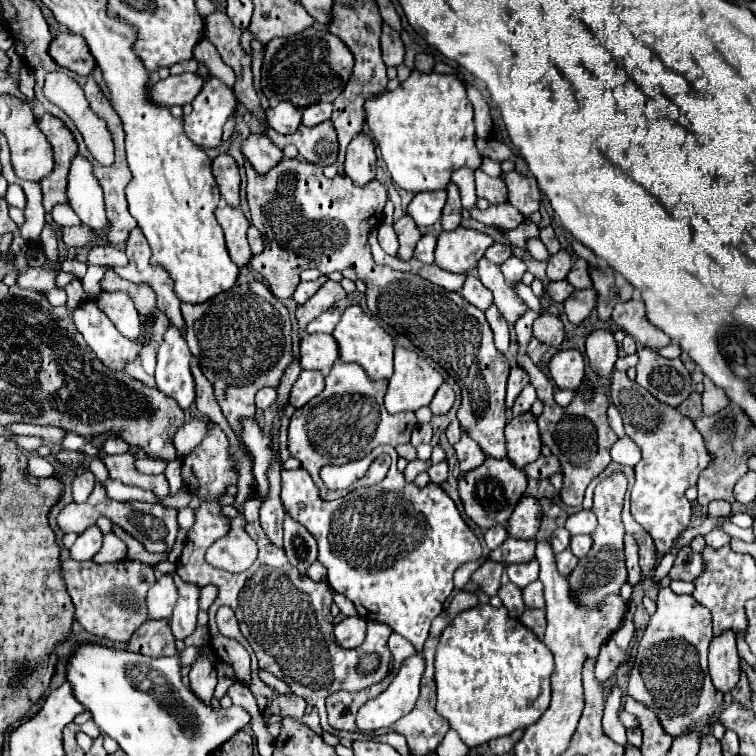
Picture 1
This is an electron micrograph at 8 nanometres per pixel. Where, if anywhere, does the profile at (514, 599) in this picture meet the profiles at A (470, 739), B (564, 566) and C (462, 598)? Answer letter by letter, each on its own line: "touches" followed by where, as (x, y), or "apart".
A: touches (507, 612)
B: apart
C: apart

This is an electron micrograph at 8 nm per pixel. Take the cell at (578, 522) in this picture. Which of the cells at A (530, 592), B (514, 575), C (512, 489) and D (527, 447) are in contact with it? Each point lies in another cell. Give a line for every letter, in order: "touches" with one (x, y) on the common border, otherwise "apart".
A: apart
B: apart
C: apart
D: apart

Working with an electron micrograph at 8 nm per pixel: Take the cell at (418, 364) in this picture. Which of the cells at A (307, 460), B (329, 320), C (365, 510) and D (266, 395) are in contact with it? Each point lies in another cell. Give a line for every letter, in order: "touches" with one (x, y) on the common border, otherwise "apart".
A: touches (385, 407)
B: apart
C: apart
D: apart

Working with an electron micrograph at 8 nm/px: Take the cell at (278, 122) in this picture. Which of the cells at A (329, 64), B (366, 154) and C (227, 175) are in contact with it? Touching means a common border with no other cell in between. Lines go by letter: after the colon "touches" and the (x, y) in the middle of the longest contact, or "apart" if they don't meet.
A: touches (289, 102)
B: apart
C: apart

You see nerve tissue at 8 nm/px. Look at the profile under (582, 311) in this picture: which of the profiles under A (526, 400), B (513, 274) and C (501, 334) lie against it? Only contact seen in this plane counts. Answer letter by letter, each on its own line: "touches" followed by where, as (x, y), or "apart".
A: apart
B: apart
C: apart

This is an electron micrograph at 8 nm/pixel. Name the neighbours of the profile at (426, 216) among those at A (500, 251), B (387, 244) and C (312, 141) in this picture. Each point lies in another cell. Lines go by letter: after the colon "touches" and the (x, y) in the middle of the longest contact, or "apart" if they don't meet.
A: apart
B: apart
C: apart

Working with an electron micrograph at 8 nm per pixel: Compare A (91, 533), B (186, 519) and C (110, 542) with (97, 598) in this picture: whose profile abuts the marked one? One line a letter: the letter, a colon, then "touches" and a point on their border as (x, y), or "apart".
A: touches (81, 560)
B: apart
C: touches (108, 562)

